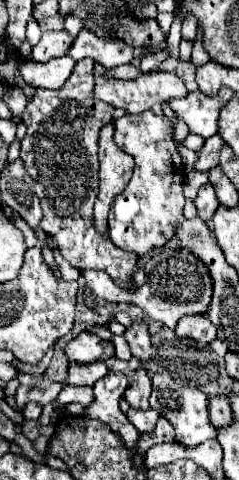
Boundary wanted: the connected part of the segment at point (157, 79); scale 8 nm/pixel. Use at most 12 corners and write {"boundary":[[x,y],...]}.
{"boundary":[[94,64],[96,98],[130,114],[162,114],[162,102],[184,98],[172,72],[136,80],[108,78]]}

